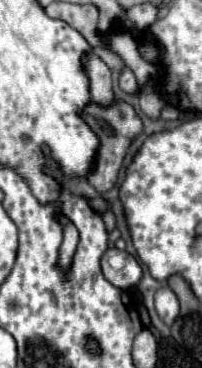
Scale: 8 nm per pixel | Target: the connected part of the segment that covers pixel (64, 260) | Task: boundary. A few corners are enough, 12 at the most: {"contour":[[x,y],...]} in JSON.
{"contour":[[69,220],[63,222],[63,244],[59,262],[63,268],[71,264],[79,234]]}

